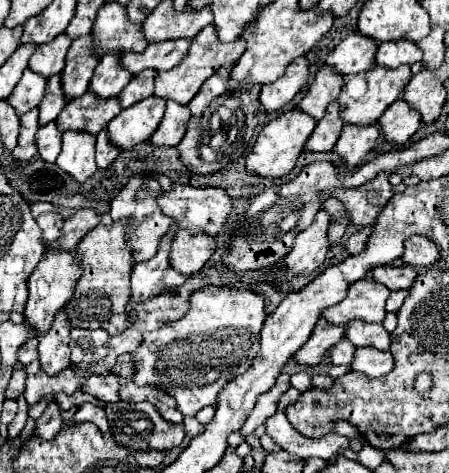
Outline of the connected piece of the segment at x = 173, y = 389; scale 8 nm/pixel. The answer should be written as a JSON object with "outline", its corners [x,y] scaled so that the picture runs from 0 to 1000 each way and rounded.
{"outline":[[[450,607],[428,619],[423,649],[405,674],[365,683],[356,696],[321,704],[316,725],[294,746],[294,767],[298,767],[294,805],[312,818],[325,814],[352,818],[356,827],[392,844],[392,860],[405,877],[437,877],[450,860],[477,856],[486,827],[508,805],[517,805],[517,797],[543,789],[543,780],[561,772],[561,759],[579,738],[575,704],[588,687],[588,674],[592,658],[584,624],[526,607]]]}

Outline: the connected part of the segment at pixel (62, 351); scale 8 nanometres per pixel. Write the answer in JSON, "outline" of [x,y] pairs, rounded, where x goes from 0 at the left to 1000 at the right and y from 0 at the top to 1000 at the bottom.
{"outline":[[[143,658],[125,662],[125,674],[107,704],[85,708],[85,746],[89,746],[89,780],[102,793],[125,793],[138,780],[160,776],[156,763],[156,687]]]}

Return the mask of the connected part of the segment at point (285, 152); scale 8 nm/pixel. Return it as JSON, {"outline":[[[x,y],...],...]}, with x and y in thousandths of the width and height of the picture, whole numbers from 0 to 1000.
{"outline":[[[664,230],[637,235],[624,247],[606,252],[575,285],[561,319],[548,332],[548,362],[557,370],[570,374],[588,374],[588,378],[624,378],[633,370],[641,370],[664,336],[664,328],[677,315],[682,294],[690,290],[690,281],[699,277],[704,256],[695,247],[686,247],[682,239],[668,239]]]}

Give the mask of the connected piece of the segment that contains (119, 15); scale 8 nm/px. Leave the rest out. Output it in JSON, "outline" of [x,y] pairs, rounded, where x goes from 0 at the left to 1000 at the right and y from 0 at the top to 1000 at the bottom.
{"outline":[[[232,11],[205,53],[205,104],[214,121],[236,112],[312,112],[330,87],[312,70],[312,53],[276,36],[276,11]]]}

